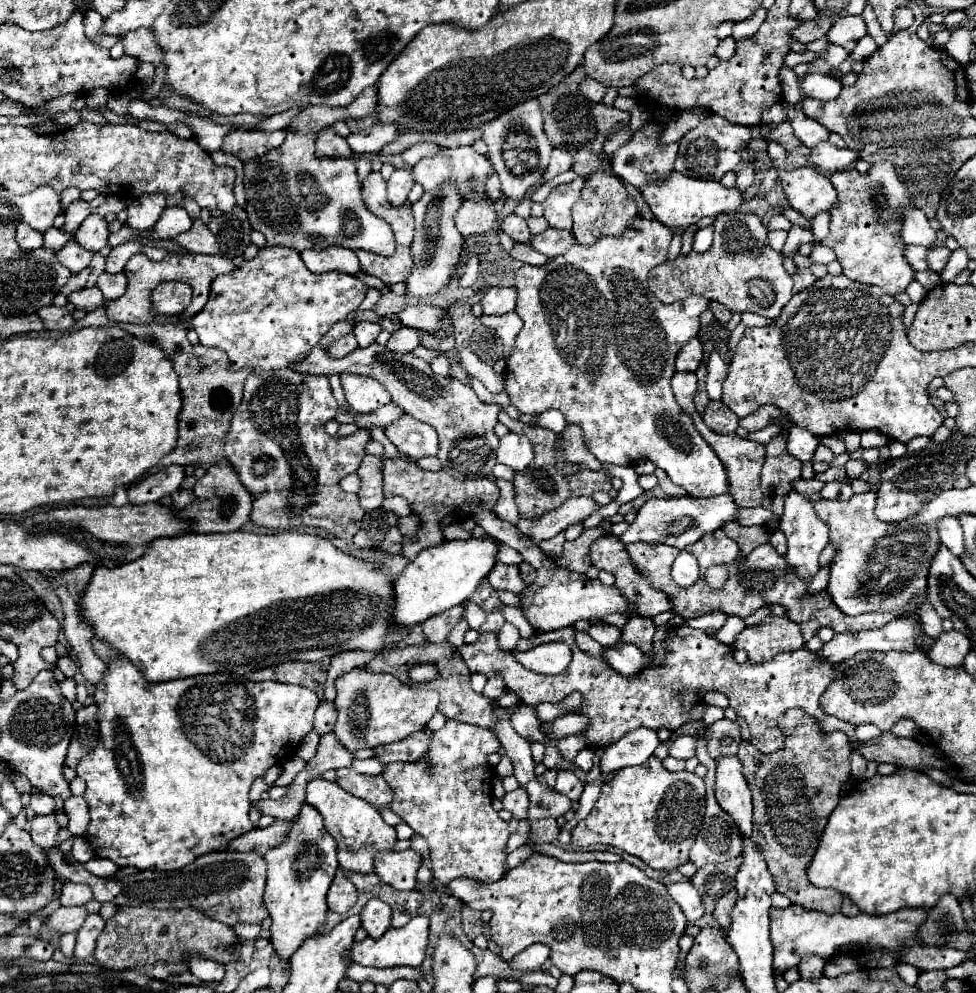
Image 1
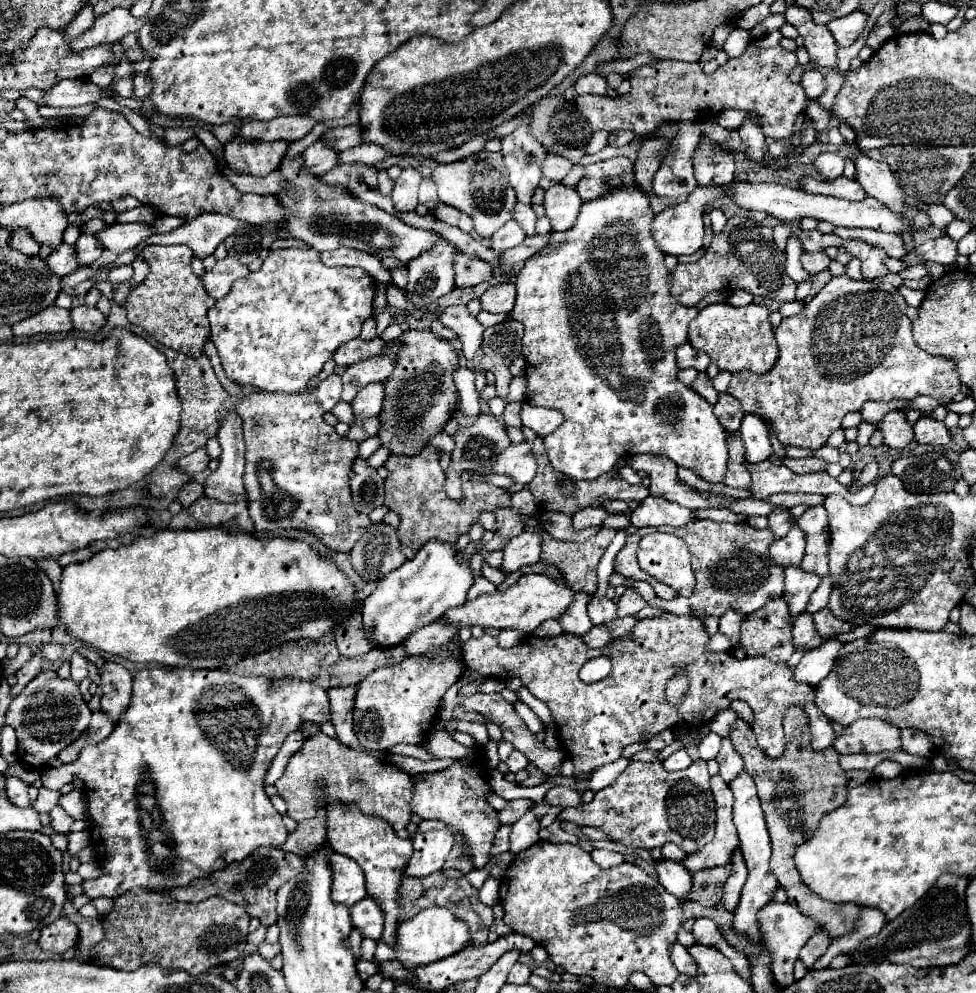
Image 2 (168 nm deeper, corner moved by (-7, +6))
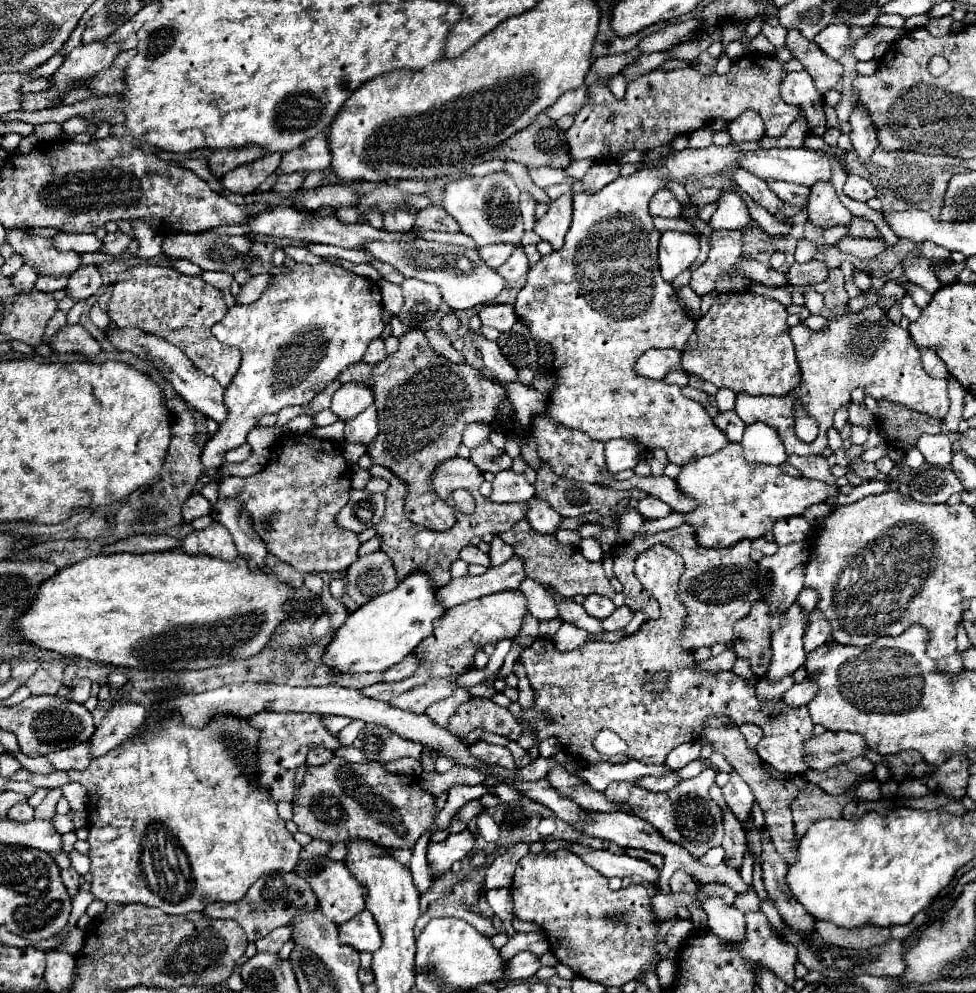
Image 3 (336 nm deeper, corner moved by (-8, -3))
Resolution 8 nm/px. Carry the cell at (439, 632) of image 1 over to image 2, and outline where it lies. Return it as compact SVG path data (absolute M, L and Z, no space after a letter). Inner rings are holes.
M440 621L438 623L430 623L428 627L422 627L420 631L416 631L416 635L410 635L404 641L406 657L424 655L432 647L440 647L440 645L452 641L454 635L456 635L456 629L454 627L444 627Z

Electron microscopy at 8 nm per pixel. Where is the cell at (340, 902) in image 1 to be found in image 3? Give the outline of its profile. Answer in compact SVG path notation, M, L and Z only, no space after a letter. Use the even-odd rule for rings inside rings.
M317 856L317 858L311 858L311 860L301 860L295 870L297 870L297 874L301 874L309 882L311 890L317 894L319 908L323 910L323 914L329 920L343 924L365 908L367 888L355 876L351 876L349 868L343 862L333 862L325 856Z

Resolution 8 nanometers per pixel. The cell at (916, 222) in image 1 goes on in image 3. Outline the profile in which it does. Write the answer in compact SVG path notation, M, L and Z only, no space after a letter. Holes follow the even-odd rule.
M855 106L851 112L851 142L853 142L853 152L861 160L861 164L867 164L871 160L873 150L877 148L877 130L863 106Z

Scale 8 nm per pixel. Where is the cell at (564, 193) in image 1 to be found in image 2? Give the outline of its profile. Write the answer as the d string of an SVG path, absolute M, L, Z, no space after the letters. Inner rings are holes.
M558 183L546 191L544 207L546 207L546 217L552 223L552 231L566 231L576 221L582 201L578 197L576 187L566 187Z

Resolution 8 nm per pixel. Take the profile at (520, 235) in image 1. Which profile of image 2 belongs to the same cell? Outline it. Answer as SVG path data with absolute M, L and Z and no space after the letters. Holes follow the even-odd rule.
M516 221L506 223L504 227L500 227L500 229L490 237L490 249L500 255L500 253L504 253L506 249L516 247L524 237L526 237L526 235L524 235L522 227L520 227Z

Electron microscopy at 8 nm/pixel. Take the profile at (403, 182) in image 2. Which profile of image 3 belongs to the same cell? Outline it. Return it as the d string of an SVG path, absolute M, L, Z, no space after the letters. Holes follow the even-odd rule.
M393 208L393 212L385 212L383 216L385 230L387 232L409 232L413 230L415 218L417 218L417 212L413 212L413 208L409 208L409 212L405 212L405 208Z

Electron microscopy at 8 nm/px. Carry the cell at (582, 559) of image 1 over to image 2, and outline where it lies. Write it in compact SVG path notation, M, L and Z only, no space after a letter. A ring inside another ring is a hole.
M524 515L524 517L522 517L522 527L524 527L524 529L536 531L536 533L542 535L542 555L540 555L540 561L558 567L560 573L562 573L564 579L566 579L566 585L568 585L572 591L584 591L584 593L588 593L588 595L596 593L596 589L598 589L596 567L598 567L598 563L600 563L600 559L602 559L602 555L604 555L608 543L614 539L616 529L606 529L606 527L602 527L594 537L590 537L590 539L584 541L584 543L566 543L566 541L554 539L554 537L552 537L550 533L546 533L546 531L542 531L536 521L538 521L538 519L536 519L536 517L530 517L530 515Z

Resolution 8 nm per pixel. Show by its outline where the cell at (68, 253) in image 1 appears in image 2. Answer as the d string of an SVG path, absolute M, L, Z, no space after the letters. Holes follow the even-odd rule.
M66 243L60 245L60 249L52 251L52 255L46 259L48 269L58 277L76 271L76 253L74 251L76 249L72 245L66 245Z

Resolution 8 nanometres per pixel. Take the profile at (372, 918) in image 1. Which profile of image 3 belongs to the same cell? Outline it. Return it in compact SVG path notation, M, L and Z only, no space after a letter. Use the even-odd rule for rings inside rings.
M363 910L353 920L339 926L339 940L353 946L359 952L375 952L381 948L381 934L373 916Z

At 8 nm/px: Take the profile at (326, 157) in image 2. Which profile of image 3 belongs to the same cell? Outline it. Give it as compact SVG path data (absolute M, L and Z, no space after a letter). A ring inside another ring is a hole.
M305 172L285 174L285 176L281 176L281 178L277 180L277 184L275 184L275 188L273 188L273 190L277 190L277 192L293 192L293 190L297 190L297 188L301 188L301 186L303 186L305 178L307 178L307 174L305 174Z

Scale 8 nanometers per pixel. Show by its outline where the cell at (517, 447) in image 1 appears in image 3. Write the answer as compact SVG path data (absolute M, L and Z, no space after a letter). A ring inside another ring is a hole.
M513 470L499 472L493 478L493 502L523 502L535 496L533 484L525 478L525 474L517 474Z

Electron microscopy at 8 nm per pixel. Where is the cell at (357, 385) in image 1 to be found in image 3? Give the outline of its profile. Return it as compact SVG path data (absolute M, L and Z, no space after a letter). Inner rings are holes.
M375 404L369 406L365 412L357 414L357 418L345 422L345 440L347 442L373 442L377 436L377 408Z

